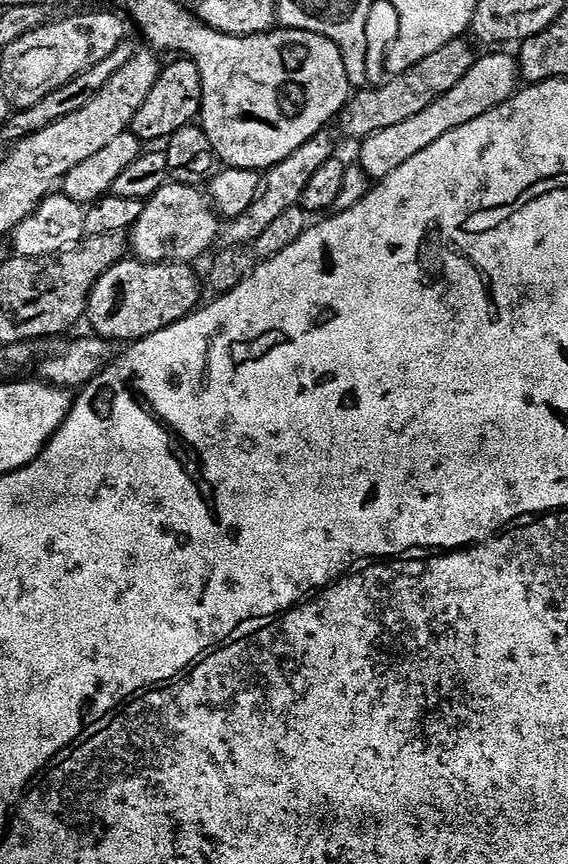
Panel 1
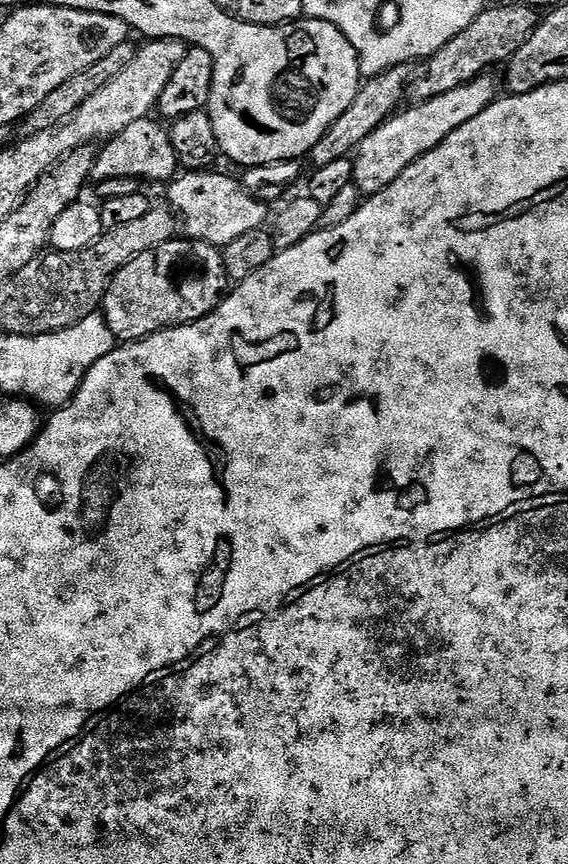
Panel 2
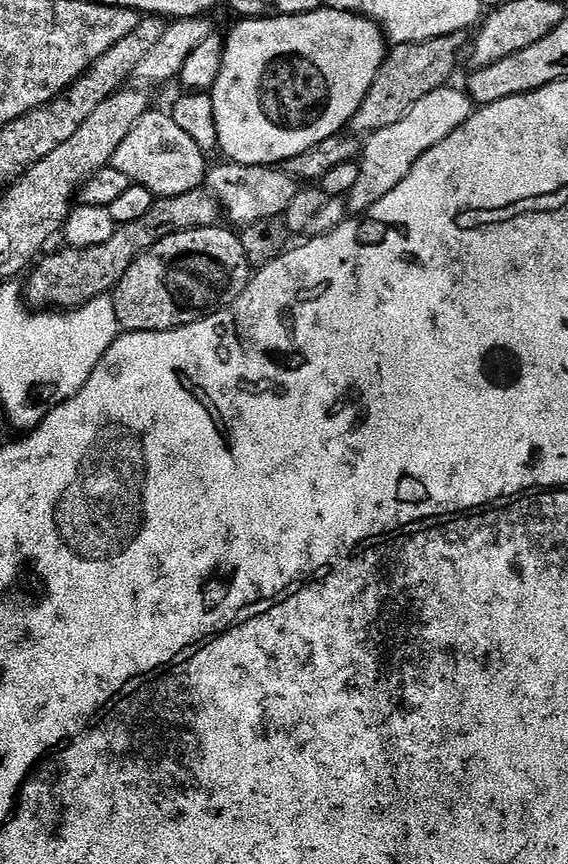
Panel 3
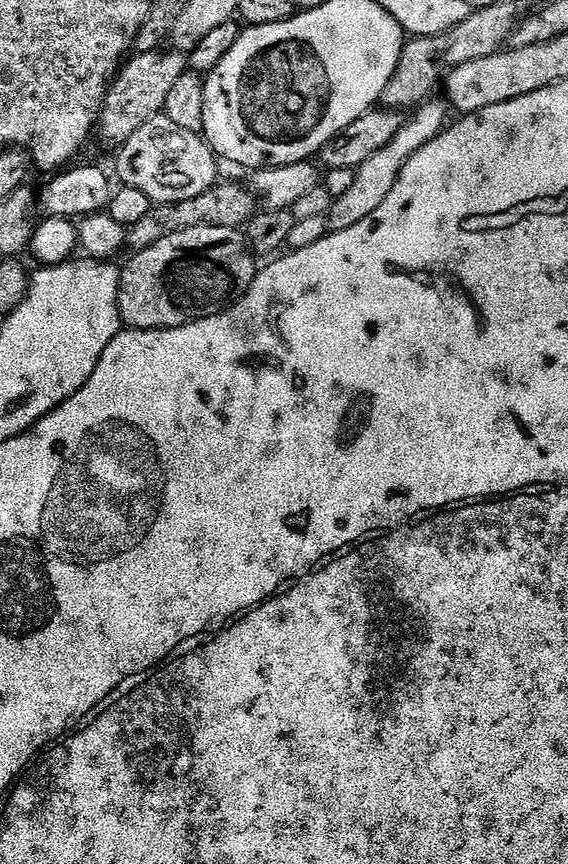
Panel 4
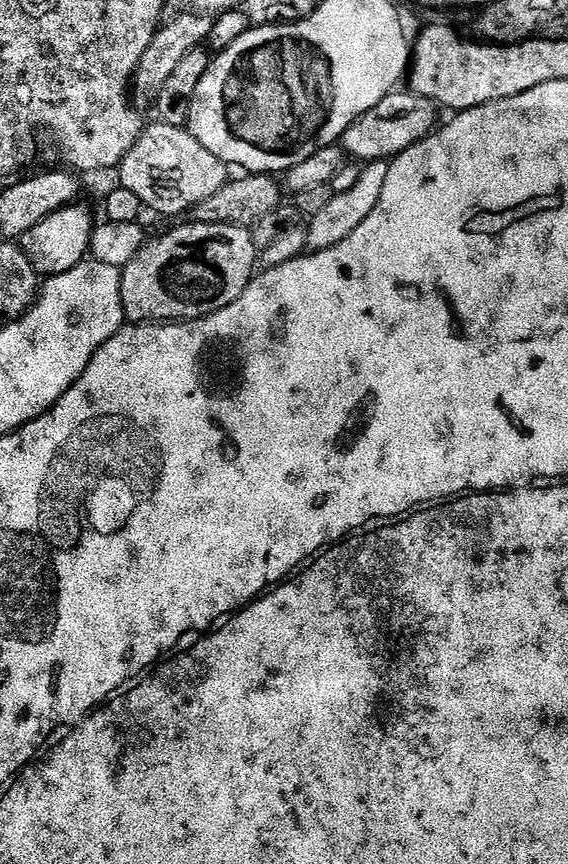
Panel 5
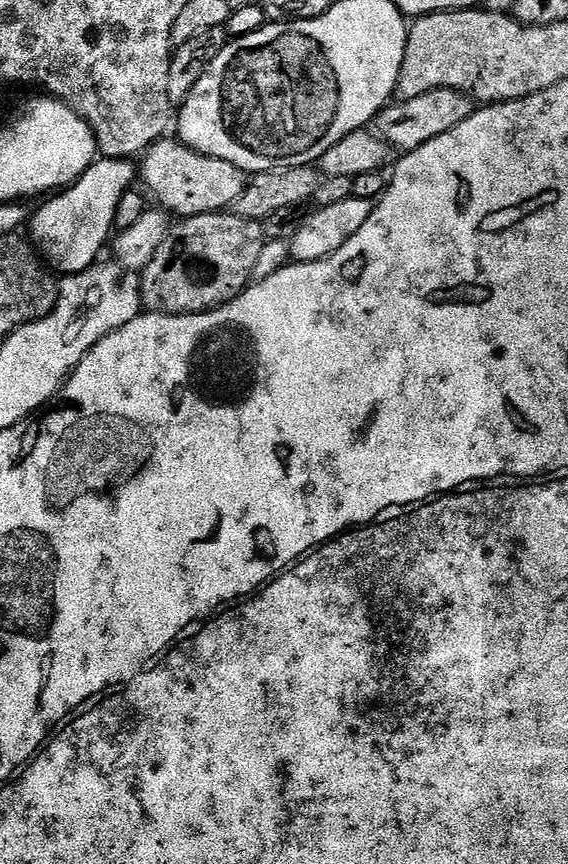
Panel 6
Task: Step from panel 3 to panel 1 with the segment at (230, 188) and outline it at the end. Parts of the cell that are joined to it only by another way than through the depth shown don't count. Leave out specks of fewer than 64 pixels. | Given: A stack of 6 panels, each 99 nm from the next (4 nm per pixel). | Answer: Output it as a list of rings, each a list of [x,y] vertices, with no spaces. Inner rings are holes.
[[[163,184],[145,203],[142,218],[130,232],[130,248],[137,257],[149,262],[196,262],[203,252],[212,248],[216,235],[221,235],[221,217],[217,209],[196,188],[188,184]]]

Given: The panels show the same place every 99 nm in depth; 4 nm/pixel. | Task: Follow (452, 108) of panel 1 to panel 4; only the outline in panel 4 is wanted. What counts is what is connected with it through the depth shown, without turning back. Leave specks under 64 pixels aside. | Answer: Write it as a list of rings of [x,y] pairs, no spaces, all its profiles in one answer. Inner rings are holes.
[[[432,98],[419,105],[405,119],[403,126],[394,134],[394,138],[390,142],[386,142],[386,146],[382,146],[374,154],[370,154],[370,158],[366,158],[366,162],[362,162],[362,166],[355,169],[356,177],[350,190],[346,190],[346,194],[335,197],[332,207],[328,210],[326,217],[328,232],[350,230],[350,226],[362,222],[362,218],[370,218],[370,214],[374,214],[374,210],[378,210],[378,206],[382,206],[386,194],[390,194],[390,190],[394,190],[394,182],[398,182],[410,157],[418,150],[422,150],[422,146],[426,146],[426,142],[430,142],[436,135],[444,131],[446,121],[449,119],[449,117],[447,118],[449,109],[443,103],[441,104],[436,101],[436,98]]]

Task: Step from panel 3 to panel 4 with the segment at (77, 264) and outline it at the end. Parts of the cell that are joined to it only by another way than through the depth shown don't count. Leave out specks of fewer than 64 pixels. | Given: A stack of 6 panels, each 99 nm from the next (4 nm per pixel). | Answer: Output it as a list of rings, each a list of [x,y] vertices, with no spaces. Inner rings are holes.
[[[217,182],[210,190],[198,194],[198,198],[190,198],[181,204],[158,204],[144,218],[134,222],[126,232],[127,247],[132,250],[149,248],[154,242],[166,238],[175,232],[190,230],[194,226],[226,226],[243,229],[258,212],[258,200],[247,187],[240,184],[223,184]]]

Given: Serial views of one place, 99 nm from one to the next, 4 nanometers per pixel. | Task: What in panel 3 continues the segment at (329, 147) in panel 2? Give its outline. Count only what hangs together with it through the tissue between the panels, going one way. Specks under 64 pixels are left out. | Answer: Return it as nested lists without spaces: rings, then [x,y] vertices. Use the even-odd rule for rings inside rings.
[[[463,35],[439,36],[433,40],[423,40],[413,44],[397,44],[385,55],[382,66],[366,94],[362,98],[362,106],[354,114],[350,125],[356,134],[371,134],[378,130],[386,130],[386,126],[394,126],[394,122],[402,122],[414,105],[426,98],[434,90],[445,87],[456,68],[456,55],[465,47]]]

